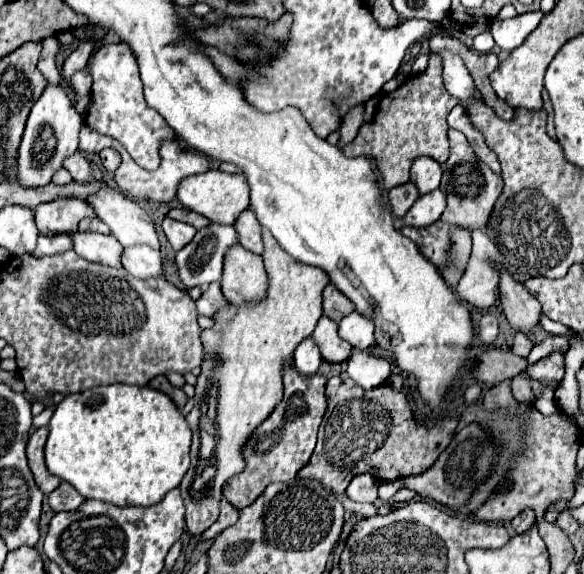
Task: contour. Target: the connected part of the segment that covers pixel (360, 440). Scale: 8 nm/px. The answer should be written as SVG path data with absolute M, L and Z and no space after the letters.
M346 372L328 380L326 398L328 410L318 430L316 450L312 460L298 472L298 478L320 480L334 494L346 492L346 486L358 474L370 474L376 482L388 482L398 476L426 472L452 442L454 430L460 422L460 416L448 414L432 428L418 426L404 390L394 392L390 382L364 390L356 386Z

